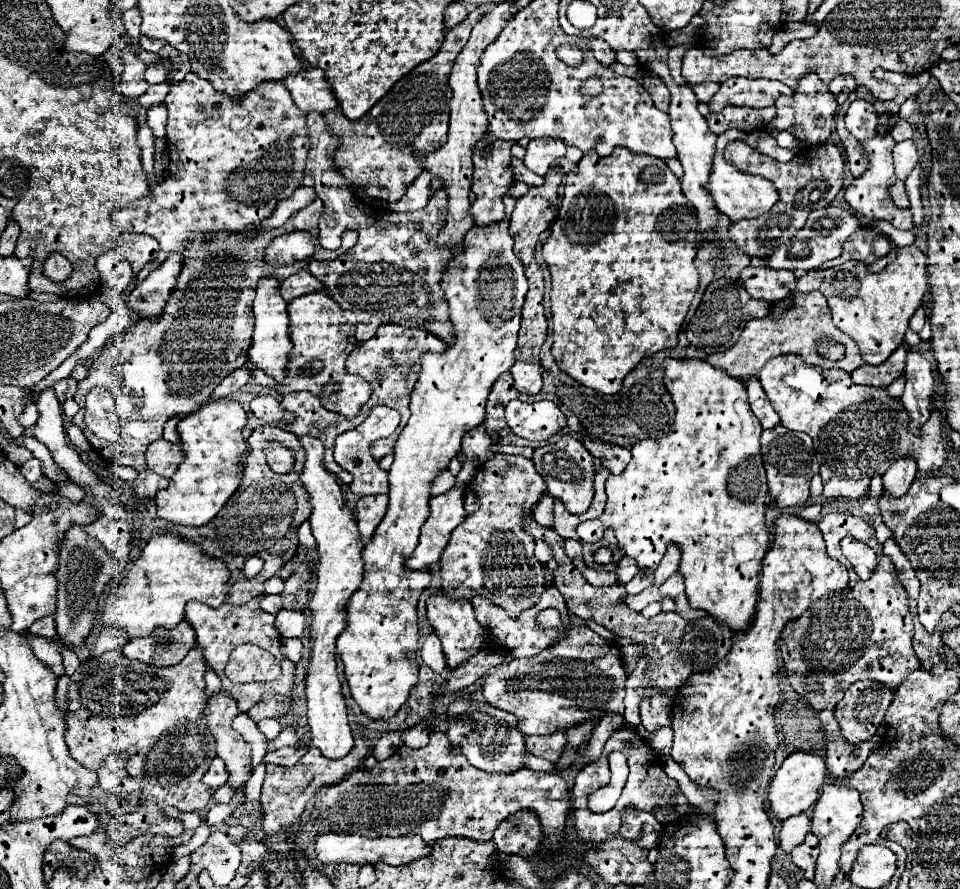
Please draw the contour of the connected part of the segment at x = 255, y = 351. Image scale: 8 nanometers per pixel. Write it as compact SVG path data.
M261 279L257 285L257 297L253 301L253 313L255 313L255 333L249 349L249 361L261 369L265 375L275 379L277 385L285 381L285 371L289 365L289 355L293 351L293 341L289 337L289 315L287 315L287 303L277 291L279 281L277 279Z

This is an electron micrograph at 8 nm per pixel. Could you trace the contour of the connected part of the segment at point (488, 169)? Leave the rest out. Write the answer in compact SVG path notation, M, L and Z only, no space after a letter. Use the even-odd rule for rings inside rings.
M485 135L477 145L475 145L475 155L473 155L473 165L475 165L475 183L479 191L485 191L485 195L481 197L489 197L495 195L501 197L503 193L509 191L511 187L511 169L509 169L509 161L511 161L511 141L501 141L501 139L493 139L491 147L489 147L489 135ZM489 147L489 155L483 155L483 151Z

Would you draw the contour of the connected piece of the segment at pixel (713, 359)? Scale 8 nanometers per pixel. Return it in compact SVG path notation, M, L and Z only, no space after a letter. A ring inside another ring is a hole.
M809 291L809 293L793 293L777 303L771 305L769 315L765 315L763 319L753 319L749 323L745 323L739 341L723 351L723 353L713 353L707 357L707 361L713 367L721 367L725 369L731 377L753 377L761 371L761 367L777 357L777 355L785 355L785 353L797 353L803 357L803 361L807 365L817 365L821 369L843 369L843 371L855 371L857 367L863 365L863 359L859 355L857 345L851 341L849 335L845 335L843 331L839 331L833 321L831 321L831 311L827 305L827 299L821 295L821 291ZM829 337L831 341L839 343L845 347L845 355L839 361L829 361L825 359L817 349L819 349L819 341Z

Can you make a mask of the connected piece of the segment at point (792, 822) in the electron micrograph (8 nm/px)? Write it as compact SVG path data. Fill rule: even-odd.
M805 813L785 819L783 821L783 829L779 833L781 847L789 853L797 843L801 843L805 839L807 833L809 833L809 817Z

